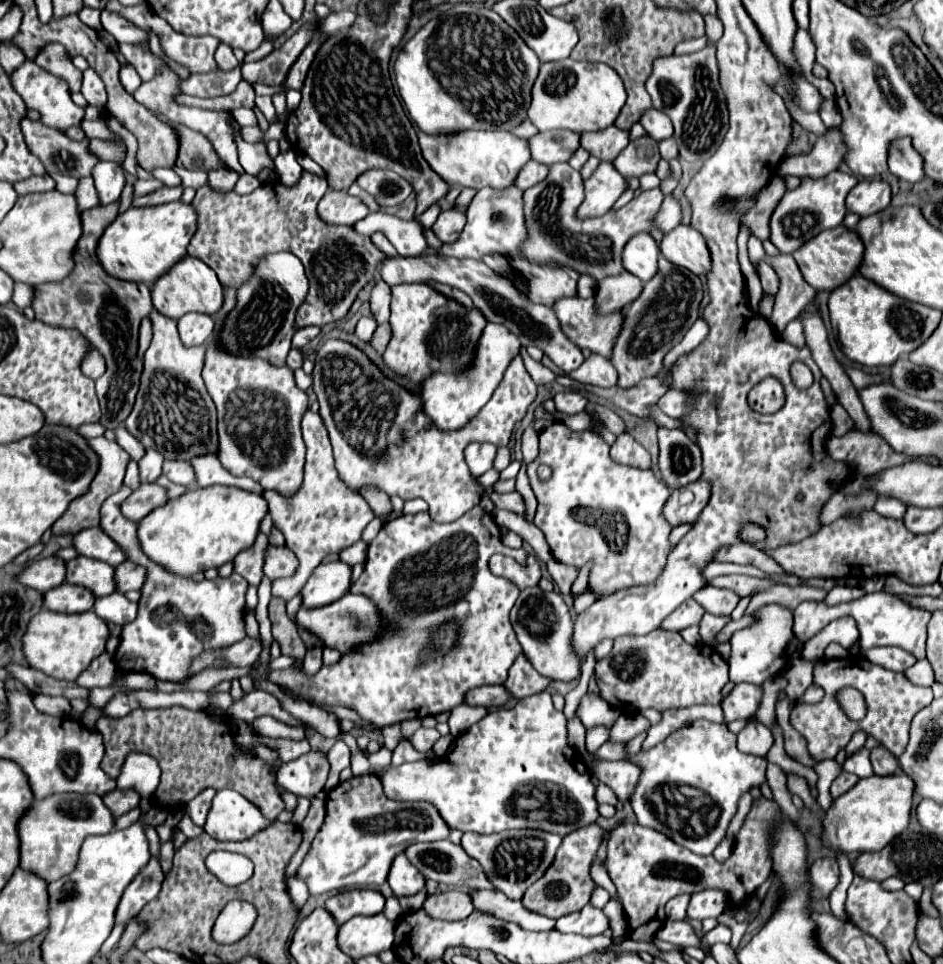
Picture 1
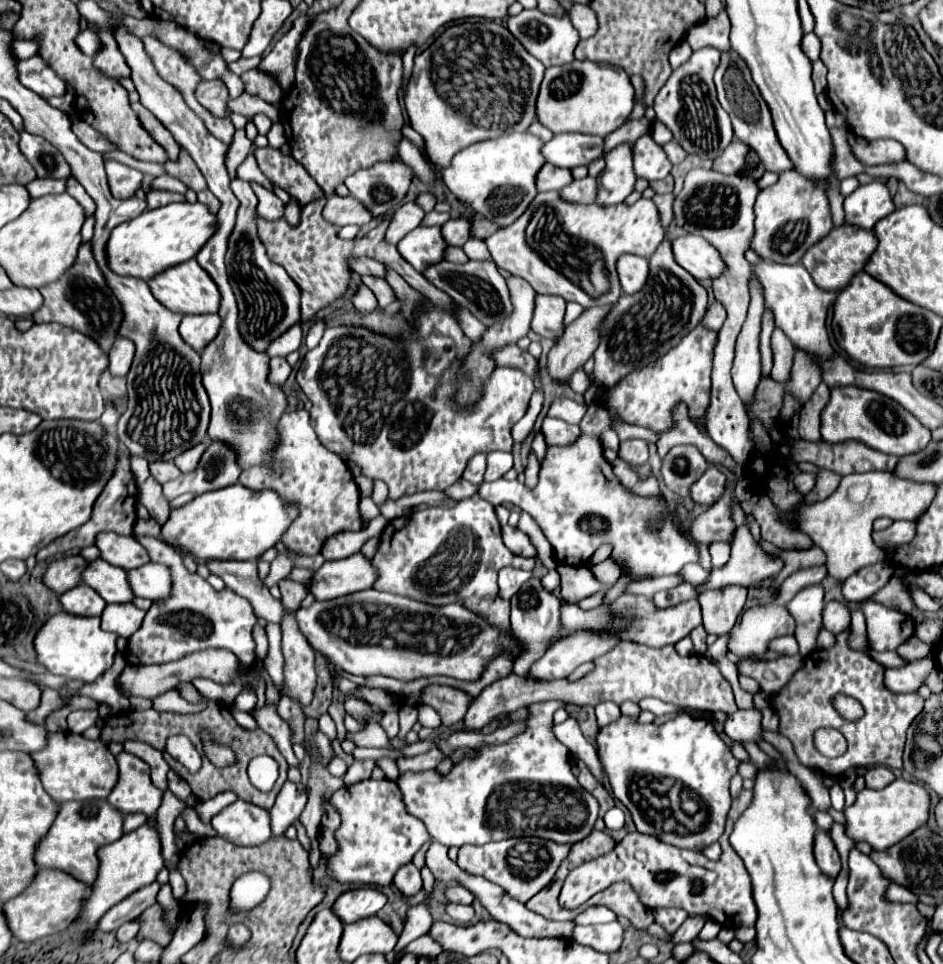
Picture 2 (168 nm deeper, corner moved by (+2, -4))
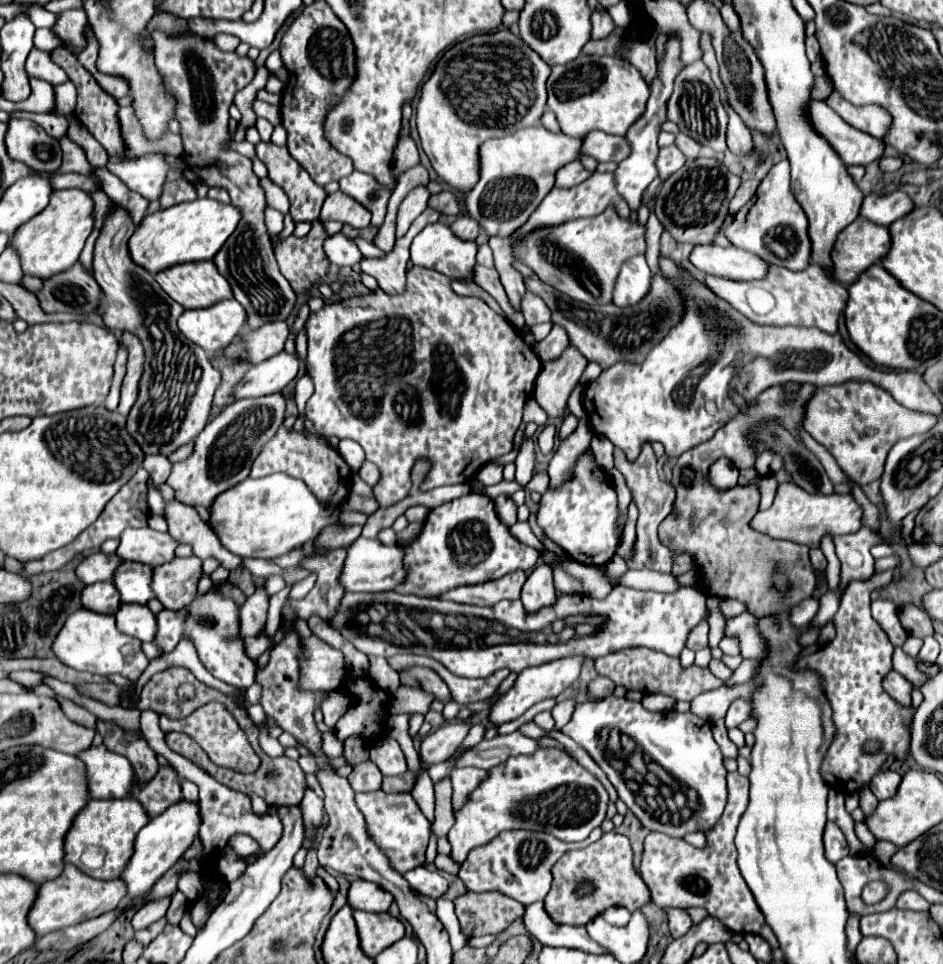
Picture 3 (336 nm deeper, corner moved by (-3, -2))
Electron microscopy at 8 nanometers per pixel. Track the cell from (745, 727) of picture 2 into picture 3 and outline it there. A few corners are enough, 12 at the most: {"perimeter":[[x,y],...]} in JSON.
{"perimeter":[[732,701],[726,713],[726,727],[738,727],[750,717],[750,703]]}

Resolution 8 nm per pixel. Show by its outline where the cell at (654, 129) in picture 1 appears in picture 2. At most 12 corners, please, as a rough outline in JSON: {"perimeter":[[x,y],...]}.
{"perimeter":[[657,119],[651,125],[651,137],[657,145],[673,139],[671,131]]}

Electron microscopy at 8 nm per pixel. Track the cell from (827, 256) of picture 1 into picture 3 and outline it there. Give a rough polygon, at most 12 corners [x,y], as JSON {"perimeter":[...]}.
{"perimeter":[[858,217],[832,249],[834,279],[852,285],[890,251],[890,231]]}

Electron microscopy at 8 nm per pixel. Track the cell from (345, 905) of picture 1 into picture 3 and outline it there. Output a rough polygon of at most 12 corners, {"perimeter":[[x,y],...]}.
{"perimeter":[[354,879],[348,905],[372,913],[388,911],[394,897],[378,883]]}

